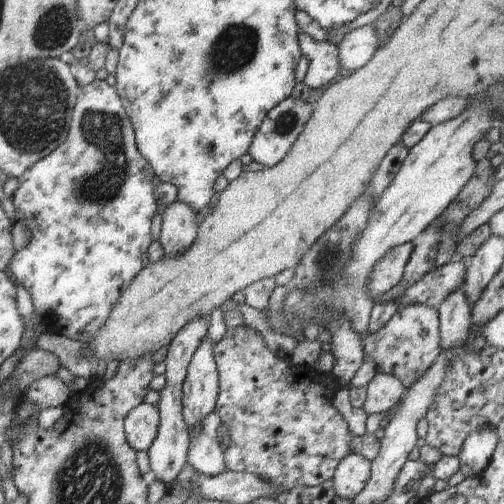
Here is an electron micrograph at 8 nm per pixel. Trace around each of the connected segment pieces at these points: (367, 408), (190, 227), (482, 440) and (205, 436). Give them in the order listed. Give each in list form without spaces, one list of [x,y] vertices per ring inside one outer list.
[[[378,372],[367,385],[363,410],[367,415],[390,413],[403,400],[406,389],[398,378]]]
[[[177,199],[167,206],[162,216],[159,239],[165,257],[178,257],[192,246],[197,236],[198,214],[187,203]]]
[[[489,426],[468,436],[457,457],[460,460],[460,471],[464,477],[473,479],[480,475],[490,463],[490,458],[496,448],[497,434],[496,431],[489,430]]]
[[[215,412],[206,416],[193,432],[189,452],[188,466],[202,475],[215,476],[226,471],[225,455],[220,447],[218,427],[221,419]]]

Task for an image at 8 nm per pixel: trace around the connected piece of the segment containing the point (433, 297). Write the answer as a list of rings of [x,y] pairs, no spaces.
[[[467,259],[454,263],[451,261],[429,271],[400,296],[397,308],[401,309],[415,303],[437,308],[447,296],[465,286],[467,265]]]

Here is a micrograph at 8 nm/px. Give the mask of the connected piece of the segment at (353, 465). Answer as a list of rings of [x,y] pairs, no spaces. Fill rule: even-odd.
[[[352,451],[336,468],[333,478],[334,490],[339,497],[352,501],[364,490],[370,476],[371,462],[359,455],[357,451]]]

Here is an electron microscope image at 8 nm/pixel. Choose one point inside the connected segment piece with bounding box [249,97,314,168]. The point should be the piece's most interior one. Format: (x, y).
(283, 124)

